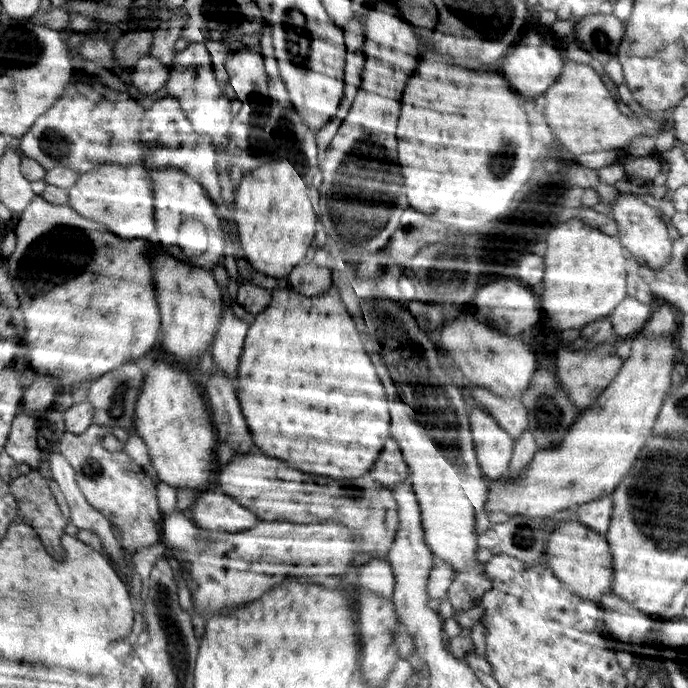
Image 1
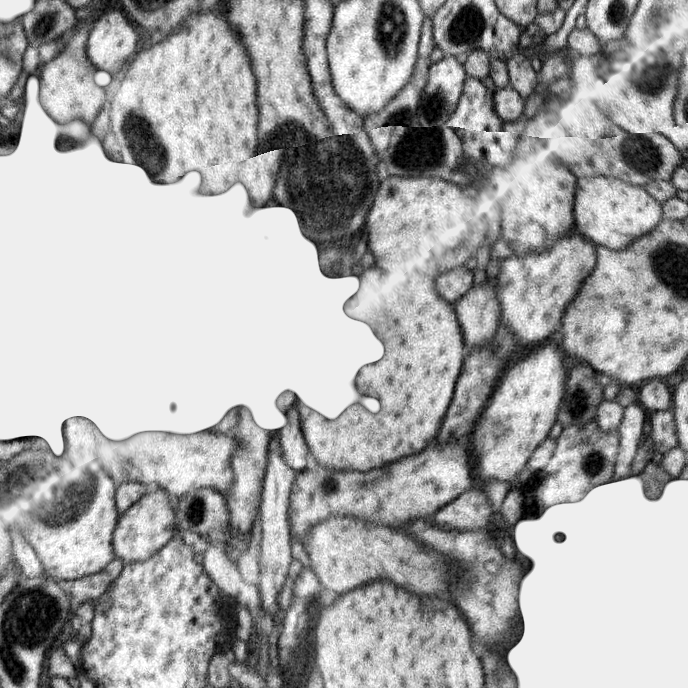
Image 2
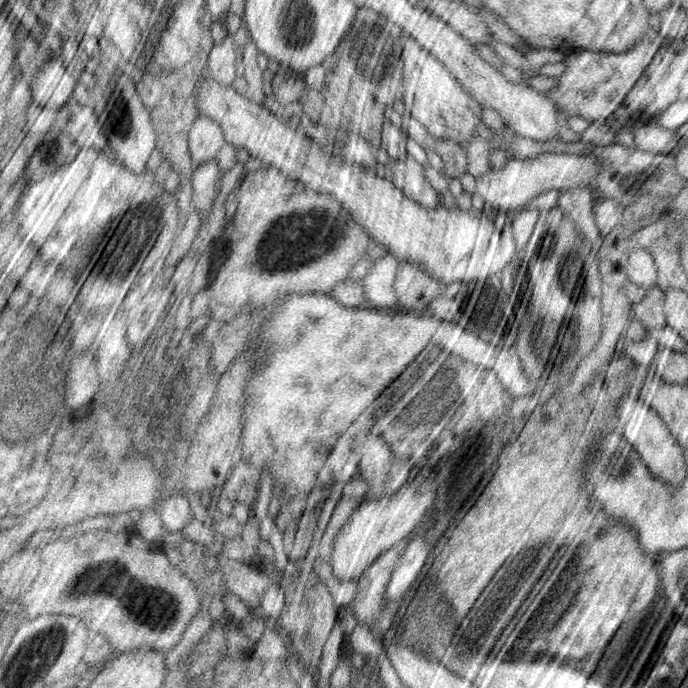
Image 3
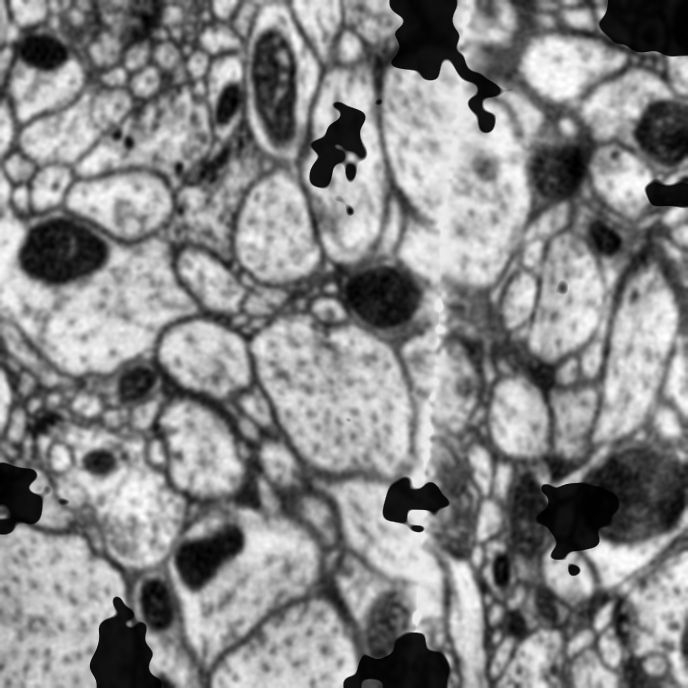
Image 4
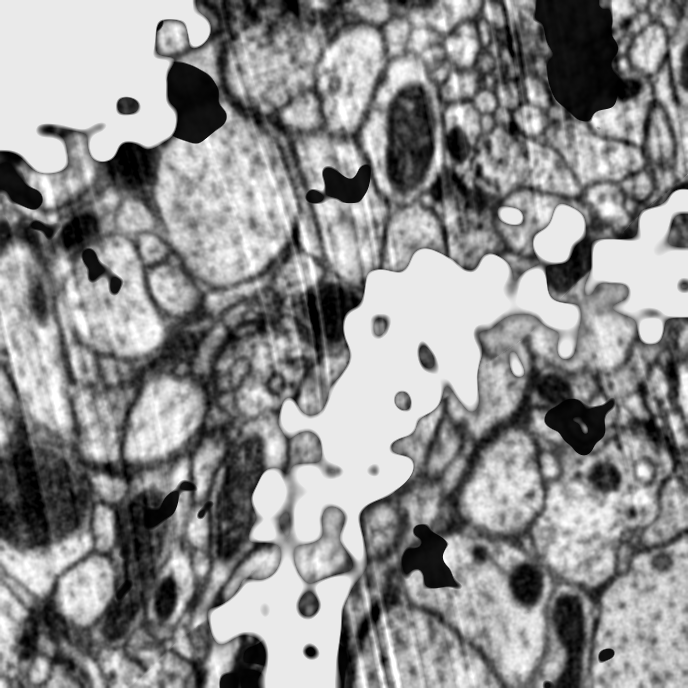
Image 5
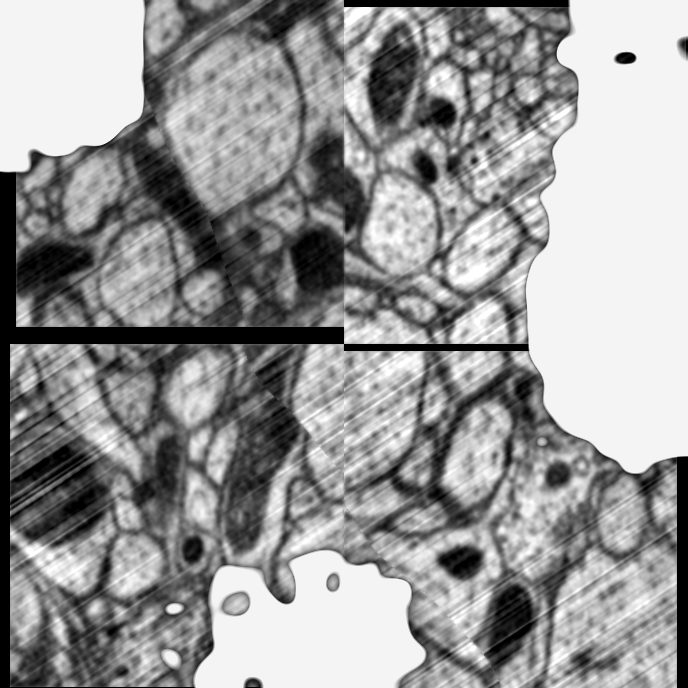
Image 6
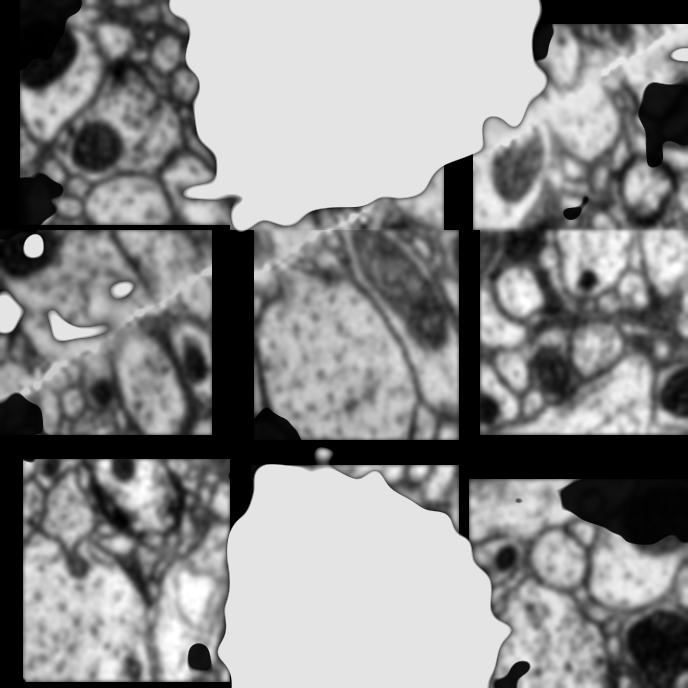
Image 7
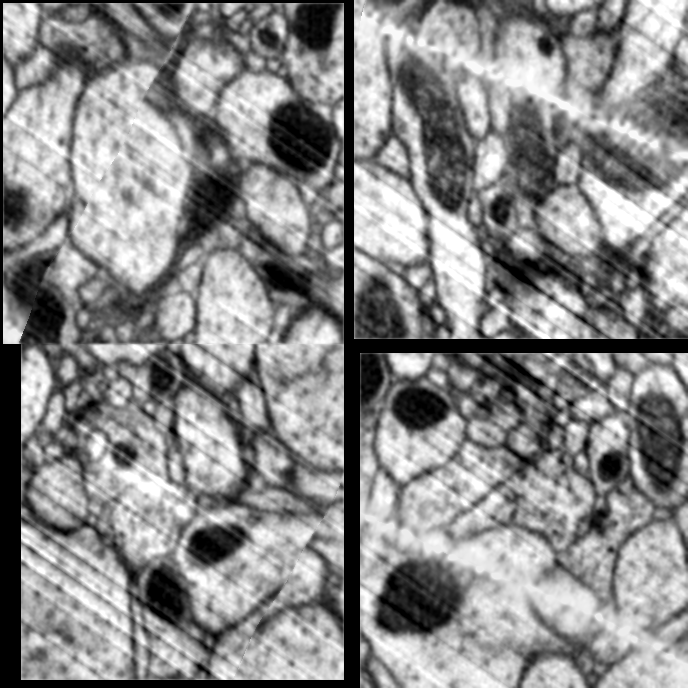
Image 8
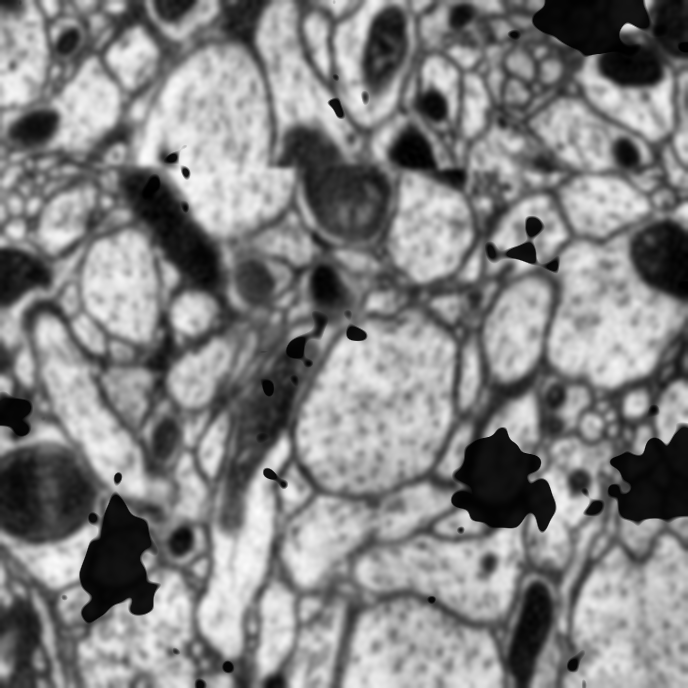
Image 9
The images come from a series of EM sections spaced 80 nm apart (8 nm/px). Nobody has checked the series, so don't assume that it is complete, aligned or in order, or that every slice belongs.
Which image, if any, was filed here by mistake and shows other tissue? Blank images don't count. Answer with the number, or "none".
3

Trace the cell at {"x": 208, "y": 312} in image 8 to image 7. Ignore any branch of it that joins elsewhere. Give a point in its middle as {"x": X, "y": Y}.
{"x": 593, "y": 235}

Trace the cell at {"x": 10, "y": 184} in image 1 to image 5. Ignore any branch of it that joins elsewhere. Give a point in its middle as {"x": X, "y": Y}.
{"x": 661, "y": 147}

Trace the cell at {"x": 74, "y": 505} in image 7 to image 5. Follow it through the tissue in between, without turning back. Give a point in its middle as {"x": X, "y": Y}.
{"x": 681, "y": 514}

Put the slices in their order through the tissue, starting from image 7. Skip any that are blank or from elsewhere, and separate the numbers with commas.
7, 2, 1, 9, 6, 8, 4, 5

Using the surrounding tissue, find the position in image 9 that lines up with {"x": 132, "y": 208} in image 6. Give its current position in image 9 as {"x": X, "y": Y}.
{"x": 114, "y": 221}

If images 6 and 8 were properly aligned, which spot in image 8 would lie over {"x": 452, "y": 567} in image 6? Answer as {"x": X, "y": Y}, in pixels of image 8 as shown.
{"x": 232, "y": 544}

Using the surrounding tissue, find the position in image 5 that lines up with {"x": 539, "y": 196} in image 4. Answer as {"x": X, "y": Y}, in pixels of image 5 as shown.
{"x": 142, "y": 194}

